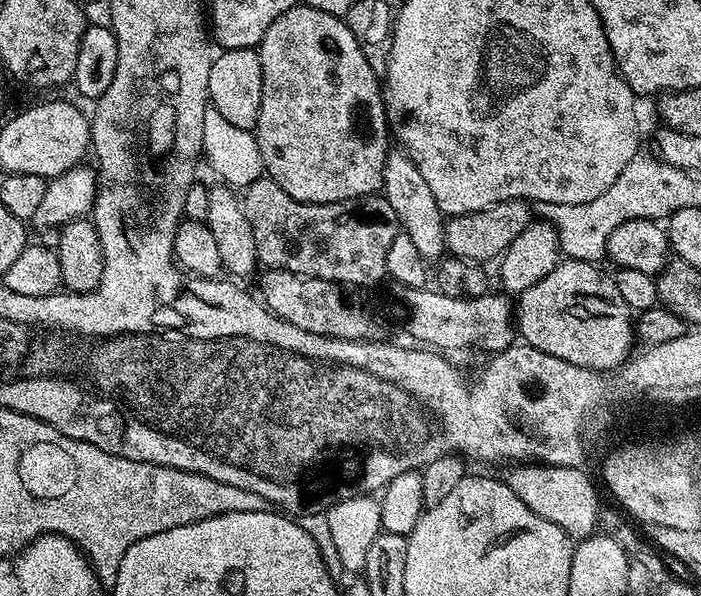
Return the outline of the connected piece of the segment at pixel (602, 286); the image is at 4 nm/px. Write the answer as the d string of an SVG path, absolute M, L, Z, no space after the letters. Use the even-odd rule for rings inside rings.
M563 259L545 278L519 293L514 322L519 337L532 348L592 371L612 372L619 369L631 357L634 350L632 344L636 342L634 314L623 301L615 277L611 273L606 274L597 263L587 260Z

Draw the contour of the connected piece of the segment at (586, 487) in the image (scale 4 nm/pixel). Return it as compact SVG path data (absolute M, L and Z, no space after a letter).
M516 464L506 475L506 482L538 518L546 518L546 522L554 522L571 536L573 541L585 540L597 531L596 523L600 520L600 496L592 485L590 477L584 473L583 467L567 468L566 466L550 466L549 464Z

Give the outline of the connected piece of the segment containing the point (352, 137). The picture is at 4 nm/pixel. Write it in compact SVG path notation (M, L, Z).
M293 6L286 10L266 30L265 36L258 45L260 61L262 62L262 106L258 110L258 122L254 129L254 135L258 142L258 150L262 154L264 171L267 179L272 180L279 188L286 190L290 198L307 204L329 204L339 200L356 200L360 196L371 196L381 191L384 183L384 167L390 151L390 121L386 115L382 84L378 79L378 73L370 70L370 62L360 49L360 43L354 38L354 34L348 28L347 23L339 16L332 16L322 10L314 10L307 6Z

